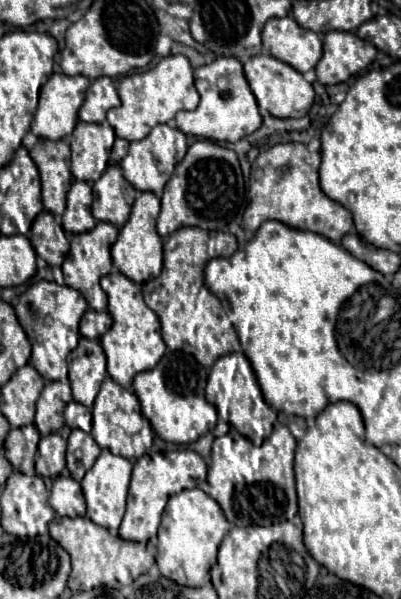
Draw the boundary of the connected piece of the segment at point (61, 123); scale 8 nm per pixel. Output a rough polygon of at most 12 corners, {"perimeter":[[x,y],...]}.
{"perimeter":[[53,74],[41,88],[31,132],[71,136],[89,78]]}

